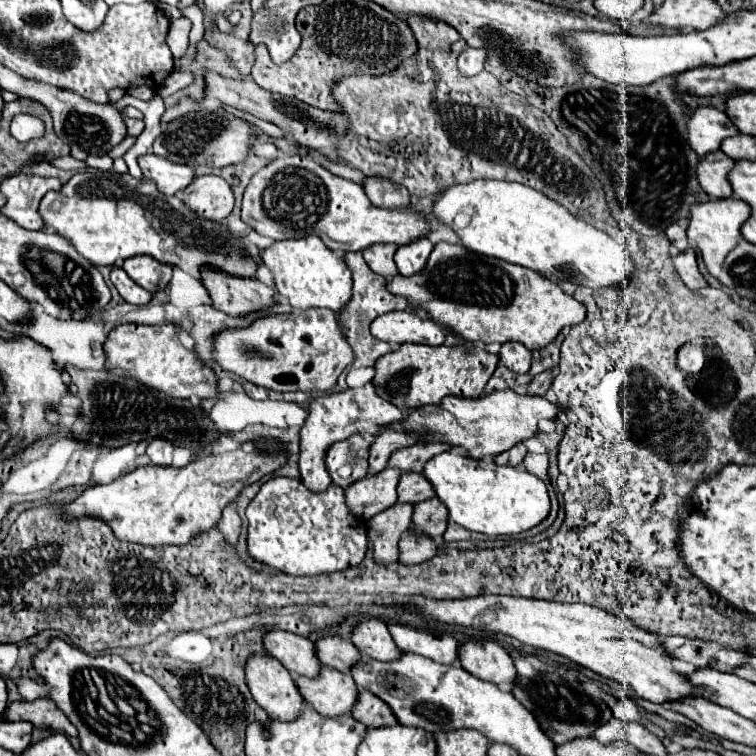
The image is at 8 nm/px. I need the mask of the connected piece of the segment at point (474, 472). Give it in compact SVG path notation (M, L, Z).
M444 451L426 463L422 473L434 487L436 497L446 505L448 521L454 521L468 531L484 535L514 535L538 525L550 511L546 485L522 467L502 467L492 459L476 461L454 451Z

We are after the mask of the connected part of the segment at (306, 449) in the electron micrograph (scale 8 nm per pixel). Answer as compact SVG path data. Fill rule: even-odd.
M370 381L360 389L346 389L344 393L334 393L326 397L316 397L308 403L308 419L300 431L300 479L306 489L314 493L322 493L332 485L332 479L324 465L326 449L336 443L344 441L354 433L380 433L390 423L402 421L404 413L388 399L378 395L378 387ZM350 401L356 405L358 413L350 413Z

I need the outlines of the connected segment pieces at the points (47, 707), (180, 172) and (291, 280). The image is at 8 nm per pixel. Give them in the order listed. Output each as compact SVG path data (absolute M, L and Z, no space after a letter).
M34 699L34 701L14 701L10 703L4 713L4 719L10 721L30 721L42 729L58 729L64 731L68 737L76 737L76 729L72 727L70 719L58 711L52 699Z
M154 153L140 155L138 165L148 181L154 181L158 191L164 195L174 195L182 191L194 179L194 167L170 163Z
M316 235L274 241L272 247L262 251L262 261L274 275L276 291L284 299L288 299L294 309L326 307L332 311L340 311L340 307L344 307L344 303L352 297L350 269Z

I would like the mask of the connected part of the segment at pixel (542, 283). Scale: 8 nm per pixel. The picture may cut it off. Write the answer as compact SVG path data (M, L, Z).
M450 243L434 245L434 251L430 253L424 271L412 277L404 277L398 273L386 281L386 289L398 297L404 297L412 311L424 309L434 323L438 323L440 327L452 329L458 337L462 337L468 343L482 341L482 343L502 345L506 341L520 341L532 351L548 345L560 333L562 327L582 323L582 319L586 317L586 307L582 307L582 303L576 301L572 295L564 293L560 285L548 279L546 275L522 265L514 265L494 257L484 257L472 251L470 251L470 263L468 263L466 247L450 245Z

